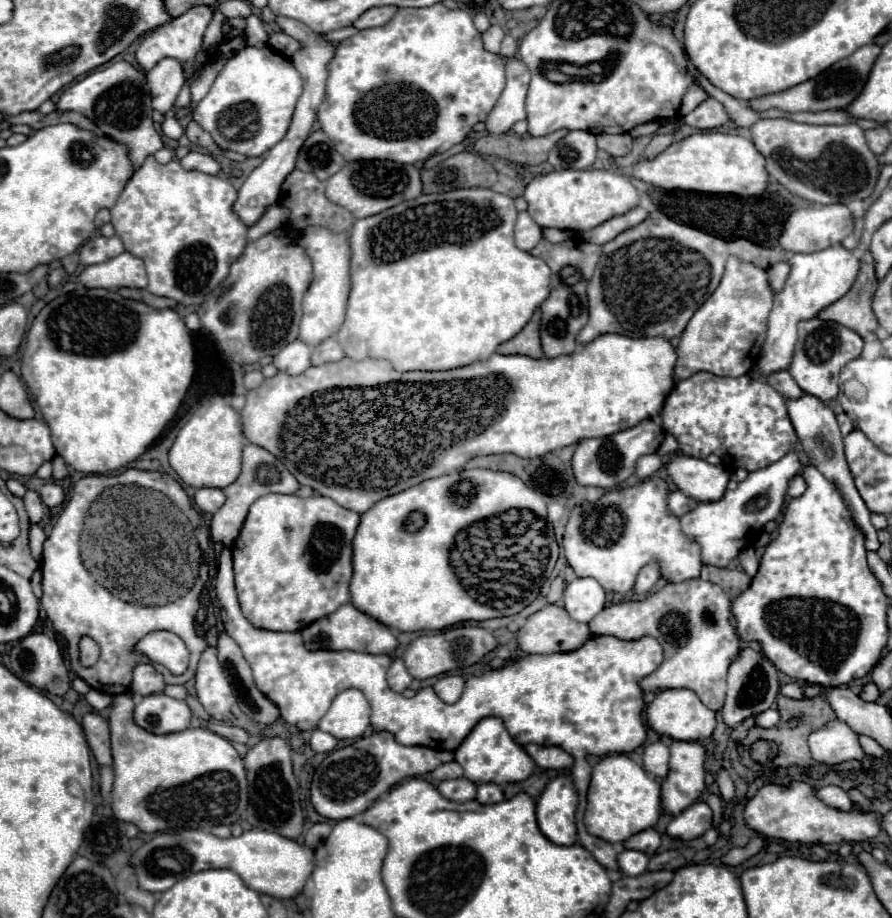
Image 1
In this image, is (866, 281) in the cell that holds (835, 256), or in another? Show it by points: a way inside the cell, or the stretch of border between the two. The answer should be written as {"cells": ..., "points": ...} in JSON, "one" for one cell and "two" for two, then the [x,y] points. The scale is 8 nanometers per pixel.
{"cells":"two","points":[[818,316],[820,311],[830,307],[832,303],[844,297],[846,293],[849,293],[860,270],[860,257]]}

